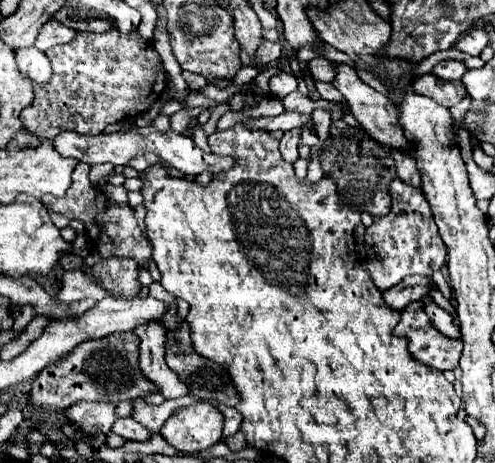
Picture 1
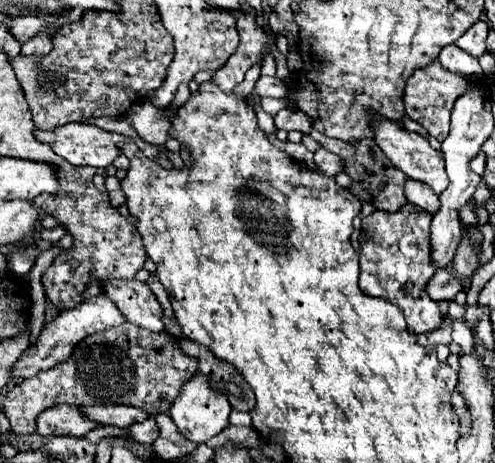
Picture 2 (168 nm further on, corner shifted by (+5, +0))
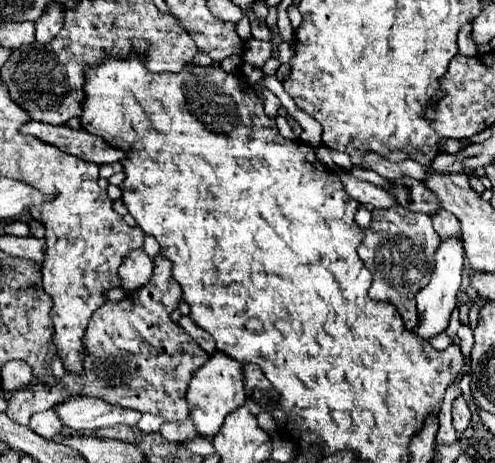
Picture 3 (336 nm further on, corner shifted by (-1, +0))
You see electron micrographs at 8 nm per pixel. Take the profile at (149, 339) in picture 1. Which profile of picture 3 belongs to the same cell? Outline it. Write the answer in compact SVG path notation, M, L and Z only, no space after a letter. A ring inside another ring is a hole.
M144 250L132 252L118 270L120 288L126 292L140 290L140 286L146 286L146 282L150 282L152 268L154 268L154 262L144 254Z

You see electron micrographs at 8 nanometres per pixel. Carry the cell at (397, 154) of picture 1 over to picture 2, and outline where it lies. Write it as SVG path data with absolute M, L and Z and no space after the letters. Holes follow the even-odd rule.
M408 178L408 190L406 190L406 198L410 204L426 210L428 214L436 214L436 210L440 210L440 200L436 194L432 194L432 190L428 190L428 186L420 184L420 182L412 182Z

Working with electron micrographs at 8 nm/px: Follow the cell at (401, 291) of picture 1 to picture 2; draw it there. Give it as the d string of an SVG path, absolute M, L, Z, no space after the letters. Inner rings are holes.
M436 270L436 274L430 278L426 286L432 300L454 300L454 296L464 290L464 282L460 278L454 278L450 270Z

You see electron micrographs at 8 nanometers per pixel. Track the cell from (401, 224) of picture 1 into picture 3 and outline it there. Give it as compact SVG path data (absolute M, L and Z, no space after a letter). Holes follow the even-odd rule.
M394 206L388 210L372 210L372 224L366 230L362 244L358 246L360 260L372 272L370 298L394 304L408 330L418 324L414 296L418 290L422 290L422 286L426 286L426 282L430 282L438 240L440 236L432 228L432 218L428 214L418 214L402 206Z

